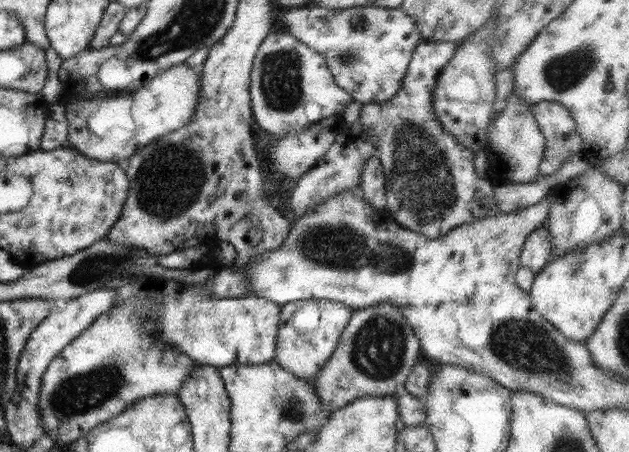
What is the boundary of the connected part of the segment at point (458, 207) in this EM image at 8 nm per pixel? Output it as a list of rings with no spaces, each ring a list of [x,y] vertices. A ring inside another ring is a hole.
[[[418,43],[400,91],[391,100],[363,104],[358,119],[363,129],[377,140],[376,155],[386,180],[384,209],[402,228],[434,239],[444,237],[456,226],[501,213],[494,185],[476,173],[475,152],[448,134],[433,114],[437,76],[460,43]]]

